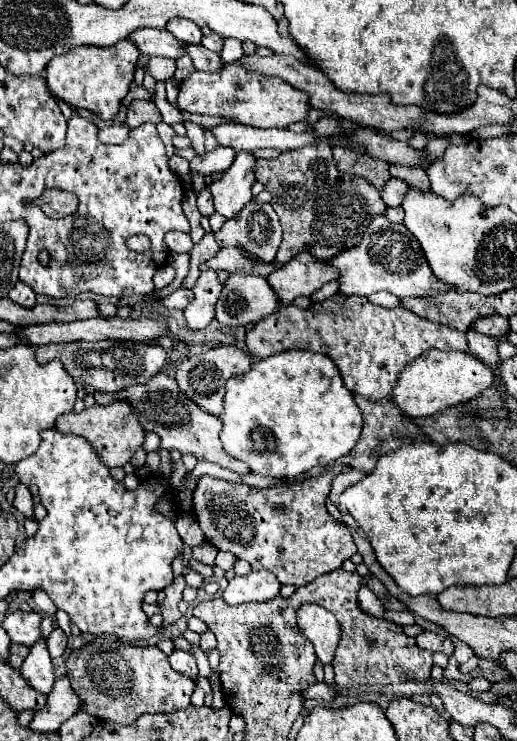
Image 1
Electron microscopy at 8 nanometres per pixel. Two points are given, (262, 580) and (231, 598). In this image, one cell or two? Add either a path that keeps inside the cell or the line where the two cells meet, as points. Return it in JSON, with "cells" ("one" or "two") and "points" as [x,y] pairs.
{"cells":"one","points":[[234,592]]}

